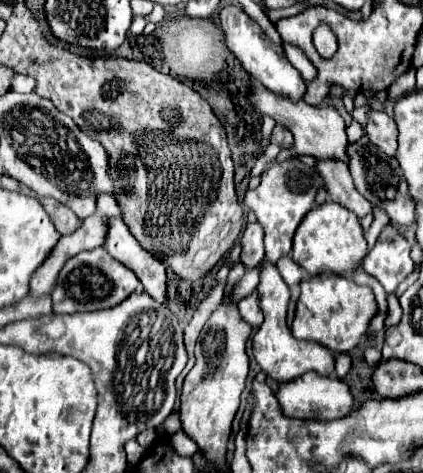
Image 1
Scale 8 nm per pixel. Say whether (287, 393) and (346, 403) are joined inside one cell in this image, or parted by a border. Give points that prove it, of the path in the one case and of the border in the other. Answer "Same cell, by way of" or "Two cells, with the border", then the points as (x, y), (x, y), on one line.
Same cell, by way of (317, 395)

